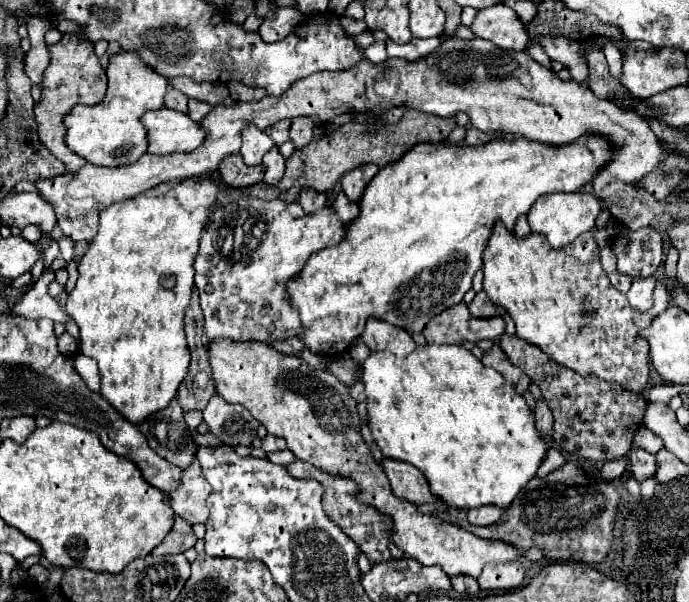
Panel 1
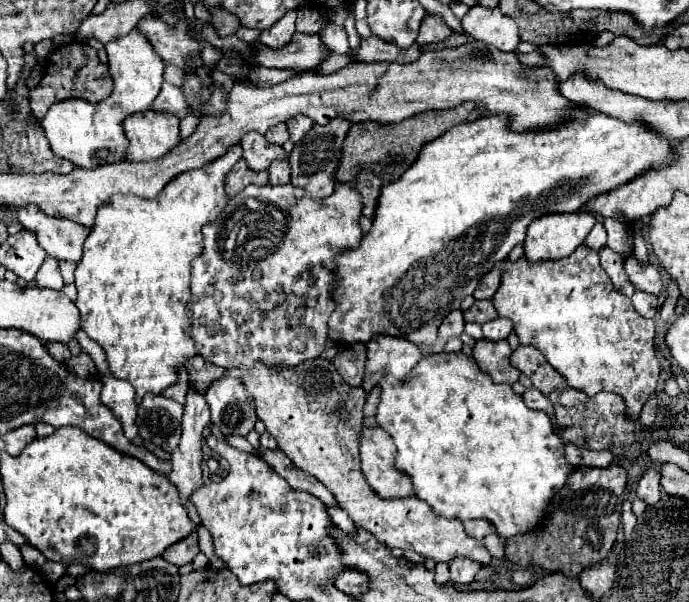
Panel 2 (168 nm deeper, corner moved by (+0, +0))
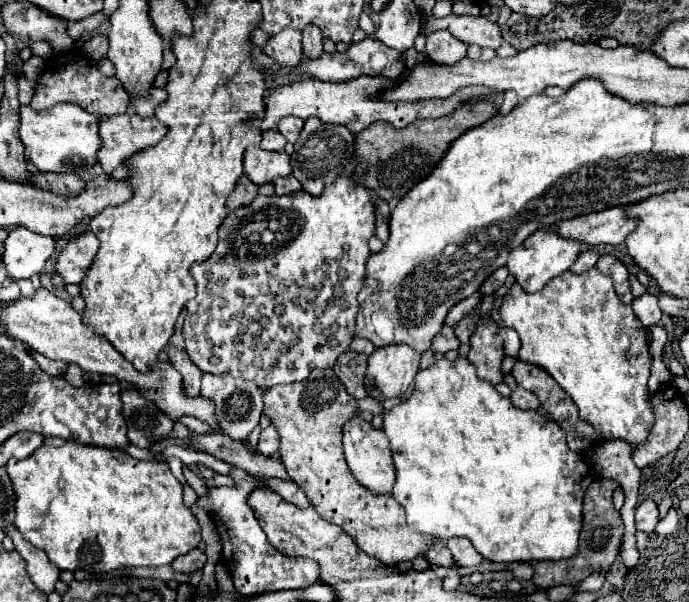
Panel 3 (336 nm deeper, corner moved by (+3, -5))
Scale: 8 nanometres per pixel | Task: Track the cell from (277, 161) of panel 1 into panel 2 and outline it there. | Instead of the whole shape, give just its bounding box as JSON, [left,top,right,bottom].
[268,160,290,184]

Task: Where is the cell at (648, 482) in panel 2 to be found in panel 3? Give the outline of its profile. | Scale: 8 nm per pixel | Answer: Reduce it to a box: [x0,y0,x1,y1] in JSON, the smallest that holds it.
[635,499,659,533]

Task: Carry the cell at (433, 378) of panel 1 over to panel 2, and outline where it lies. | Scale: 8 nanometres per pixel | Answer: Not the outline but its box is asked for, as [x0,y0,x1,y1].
[376,352,574,538]

